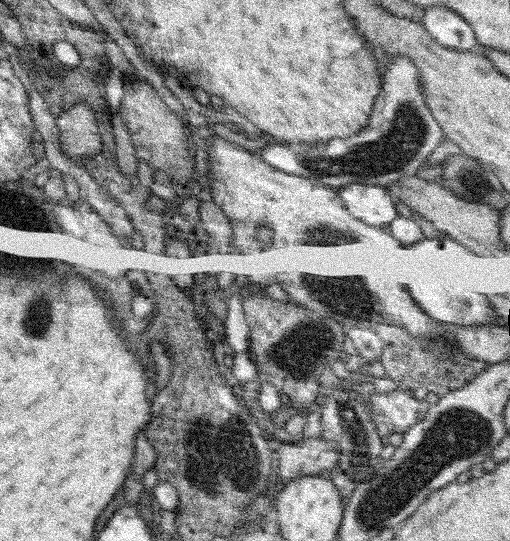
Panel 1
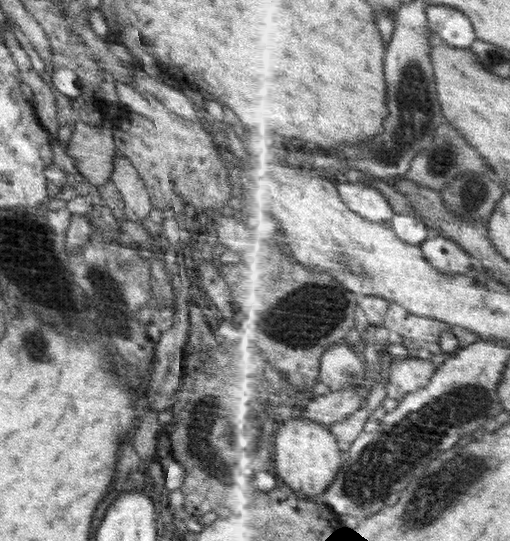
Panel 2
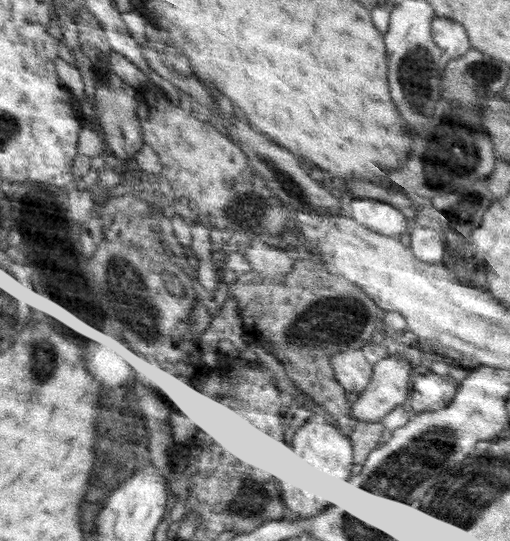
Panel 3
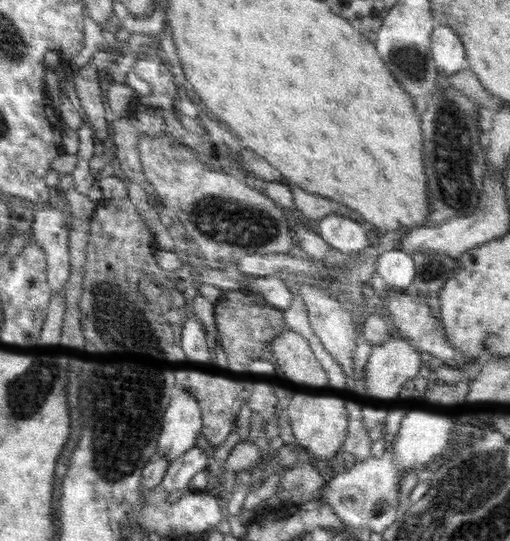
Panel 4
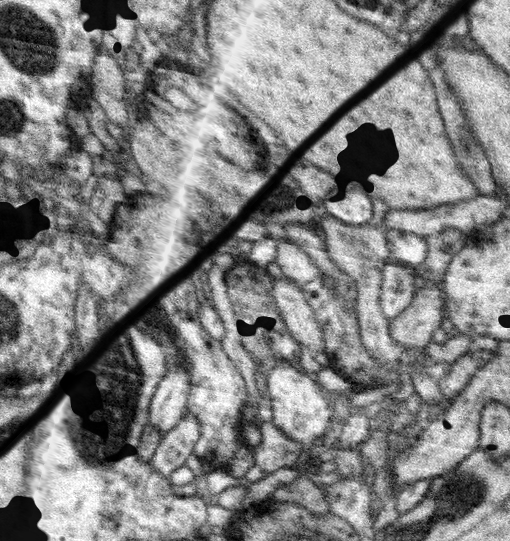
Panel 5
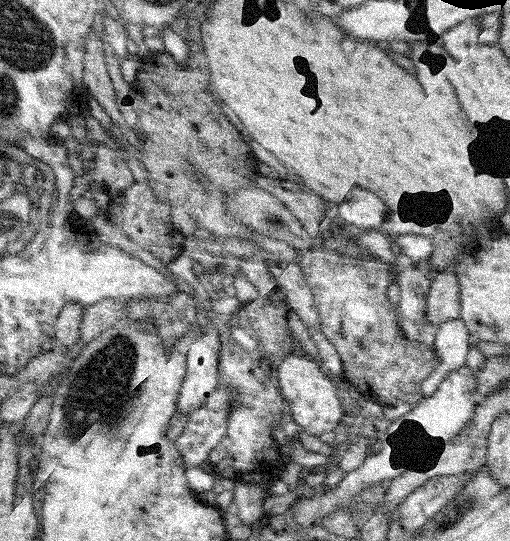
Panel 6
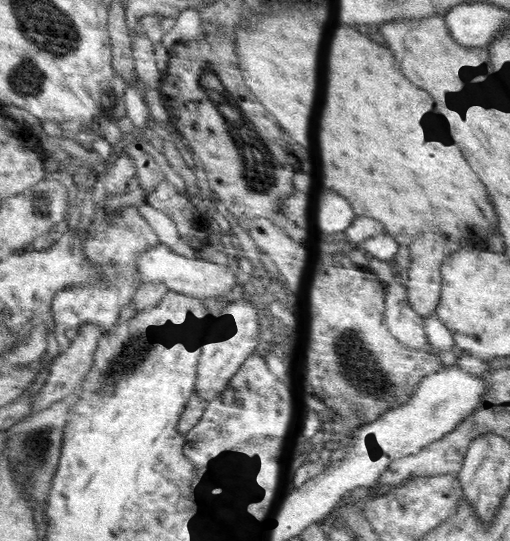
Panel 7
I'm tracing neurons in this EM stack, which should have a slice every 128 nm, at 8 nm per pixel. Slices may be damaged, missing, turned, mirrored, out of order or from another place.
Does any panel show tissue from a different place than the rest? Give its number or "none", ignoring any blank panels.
none

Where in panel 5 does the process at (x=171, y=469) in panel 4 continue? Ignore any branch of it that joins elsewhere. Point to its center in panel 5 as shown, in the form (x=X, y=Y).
(x=175, y=448)

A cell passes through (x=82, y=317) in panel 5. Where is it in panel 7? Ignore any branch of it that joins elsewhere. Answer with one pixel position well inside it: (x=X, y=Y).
(x=68, y=369)

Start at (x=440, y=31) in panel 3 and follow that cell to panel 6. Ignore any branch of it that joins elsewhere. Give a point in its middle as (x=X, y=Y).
(x=465, y=43)

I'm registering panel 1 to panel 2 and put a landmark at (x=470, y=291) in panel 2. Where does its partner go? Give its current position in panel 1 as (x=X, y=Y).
(x=470, y=325)

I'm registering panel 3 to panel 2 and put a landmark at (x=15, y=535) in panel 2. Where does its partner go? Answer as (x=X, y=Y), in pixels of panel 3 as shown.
(x=18, y=533)

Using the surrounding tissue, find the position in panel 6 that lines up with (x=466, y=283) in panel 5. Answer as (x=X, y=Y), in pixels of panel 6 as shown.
(x=477, y=283)

